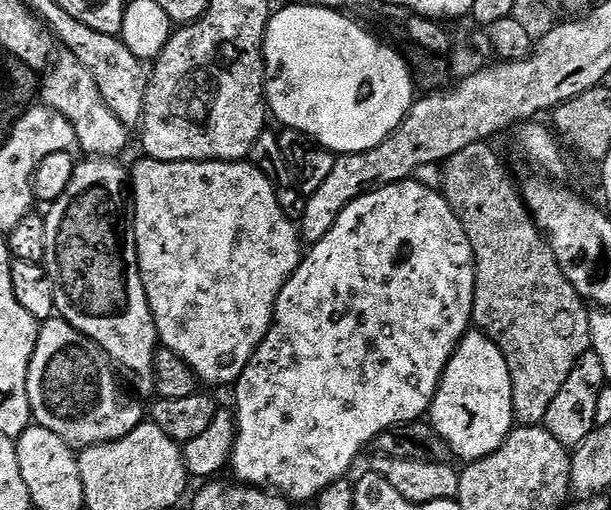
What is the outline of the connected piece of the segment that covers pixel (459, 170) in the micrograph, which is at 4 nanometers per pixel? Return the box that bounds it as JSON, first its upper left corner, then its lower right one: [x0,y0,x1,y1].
[440,141,591,427]

